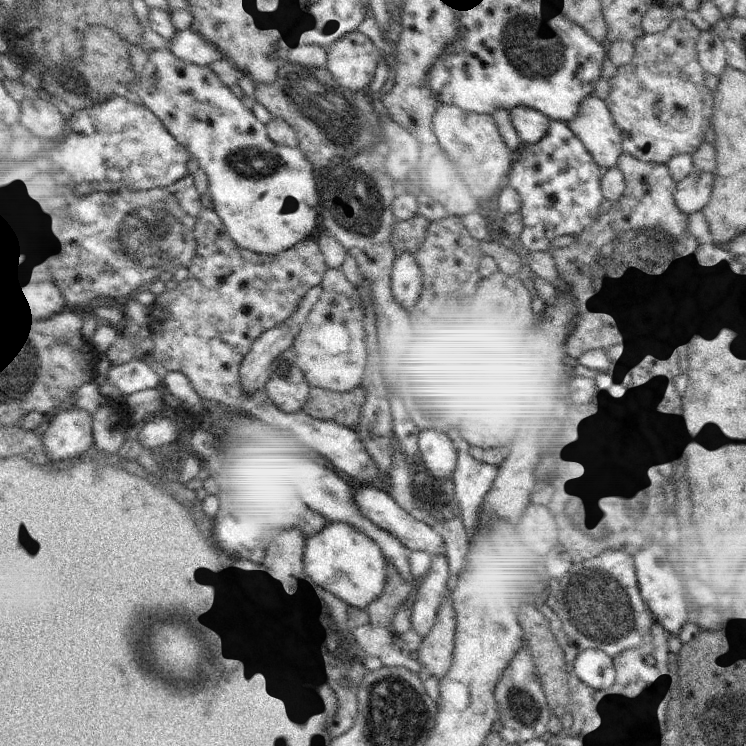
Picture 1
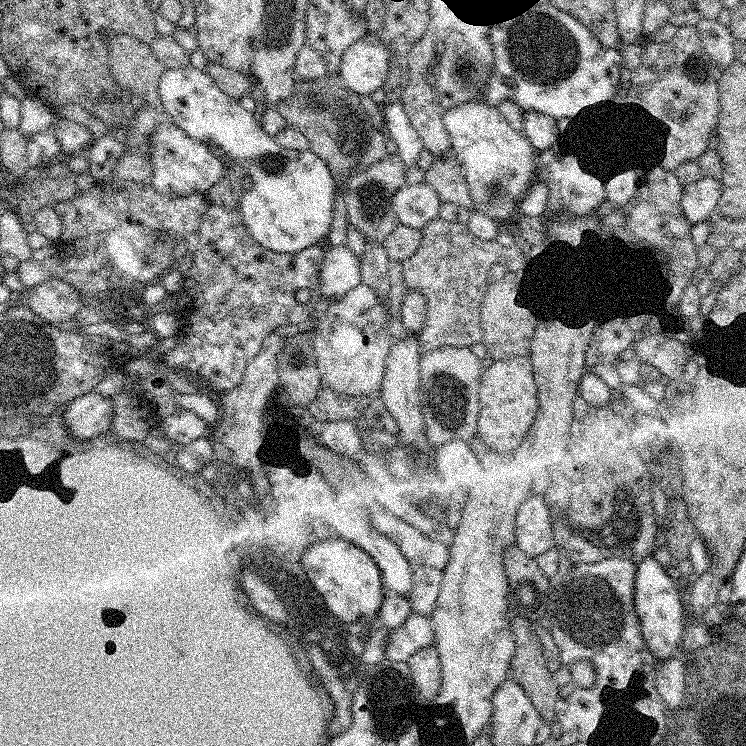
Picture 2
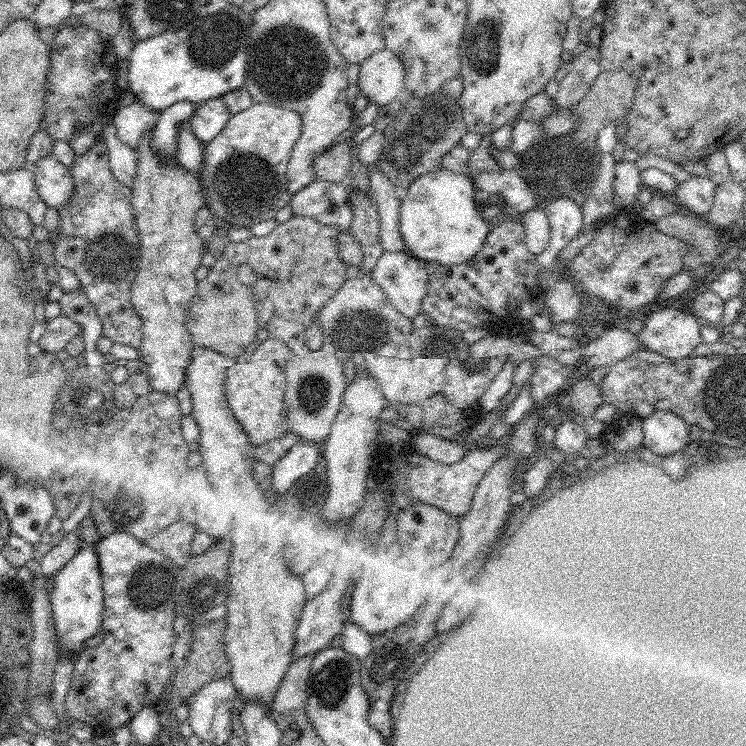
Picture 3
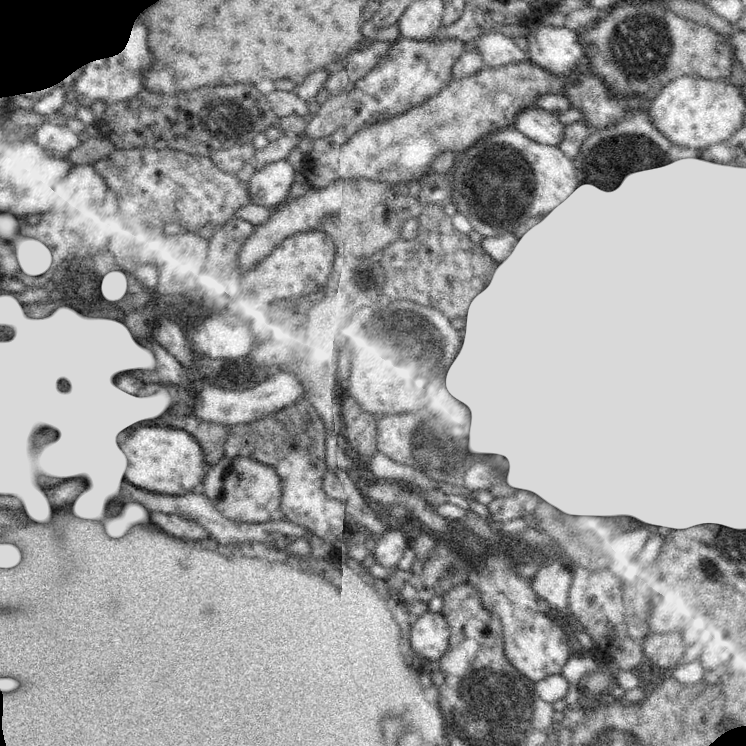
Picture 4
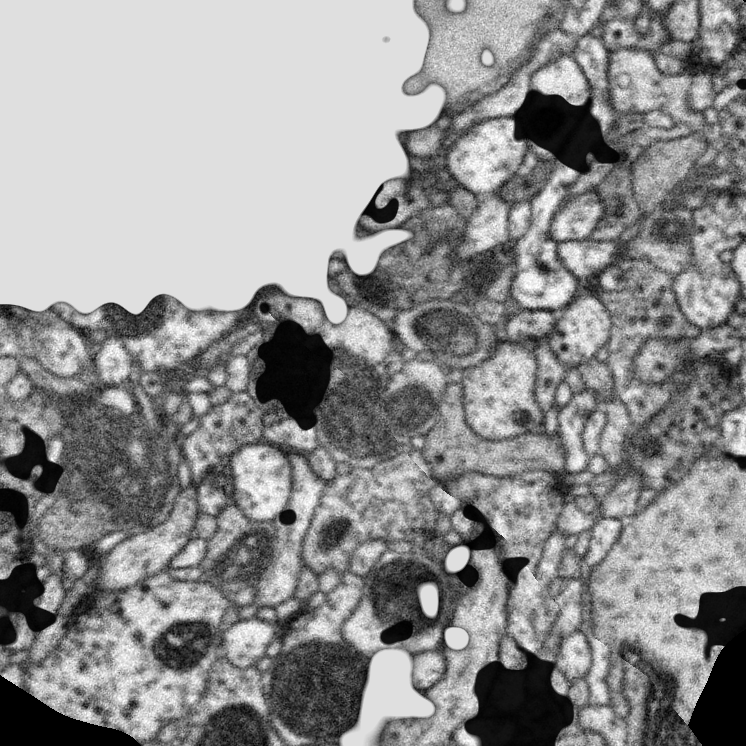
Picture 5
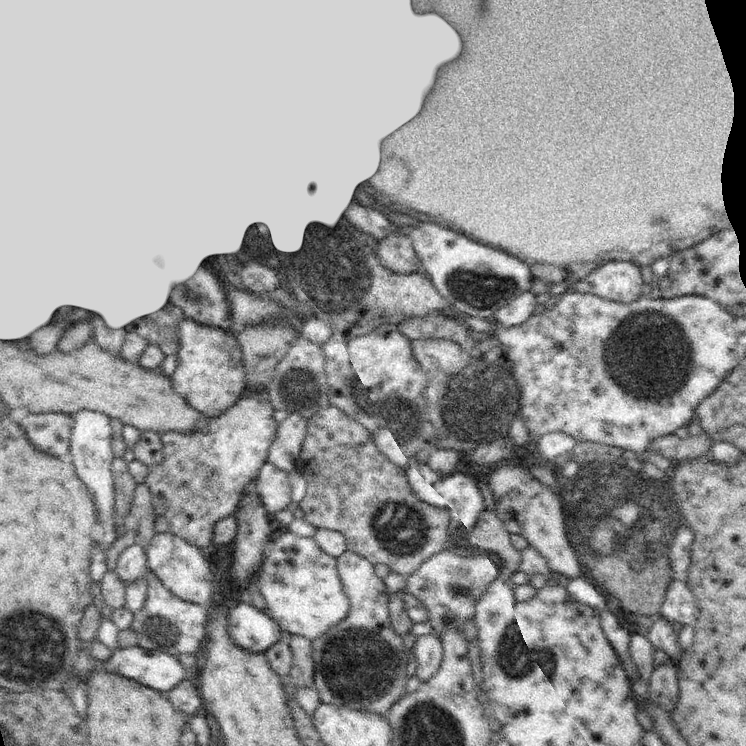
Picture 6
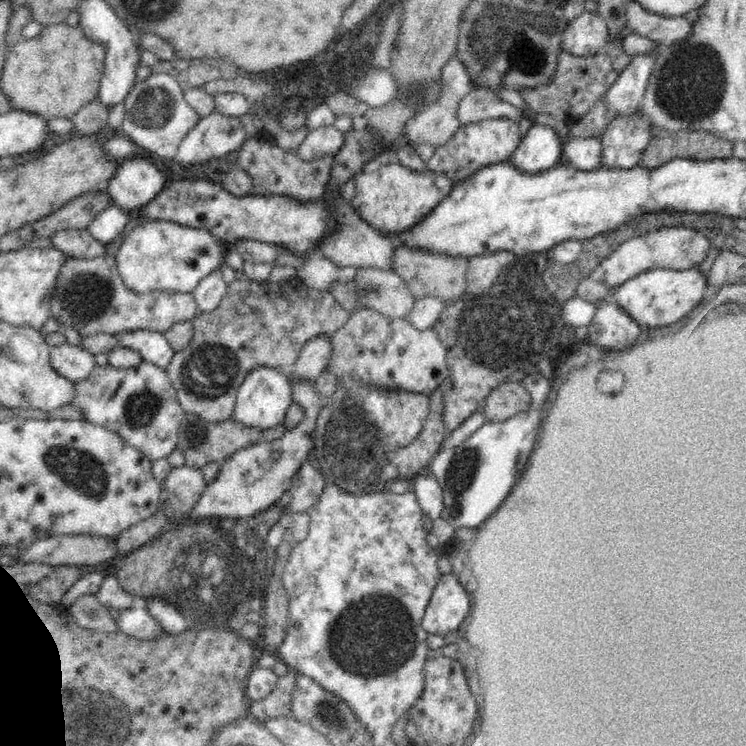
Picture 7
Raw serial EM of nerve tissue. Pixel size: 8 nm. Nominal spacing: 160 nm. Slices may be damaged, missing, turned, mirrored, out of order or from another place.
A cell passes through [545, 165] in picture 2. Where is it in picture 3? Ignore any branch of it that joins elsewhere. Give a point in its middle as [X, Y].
[164, 138]

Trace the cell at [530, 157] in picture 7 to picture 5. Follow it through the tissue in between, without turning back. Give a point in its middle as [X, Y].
[540, 280]

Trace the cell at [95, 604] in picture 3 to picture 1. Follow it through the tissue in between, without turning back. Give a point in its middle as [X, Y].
[661, 591]

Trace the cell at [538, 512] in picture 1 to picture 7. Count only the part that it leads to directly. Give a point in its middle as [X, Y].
[483, 143]

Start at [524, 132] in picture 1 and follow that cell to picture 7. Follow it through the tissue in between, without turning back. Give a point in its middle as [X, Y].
[138, 182]

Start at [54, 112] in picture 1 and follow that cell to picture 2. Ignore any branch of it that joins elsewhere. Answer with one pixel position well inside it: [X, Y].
[70, 135]

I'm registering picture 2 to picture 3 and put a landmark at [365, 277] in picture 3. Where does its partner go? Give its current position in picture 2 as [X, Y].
[372, 274]

